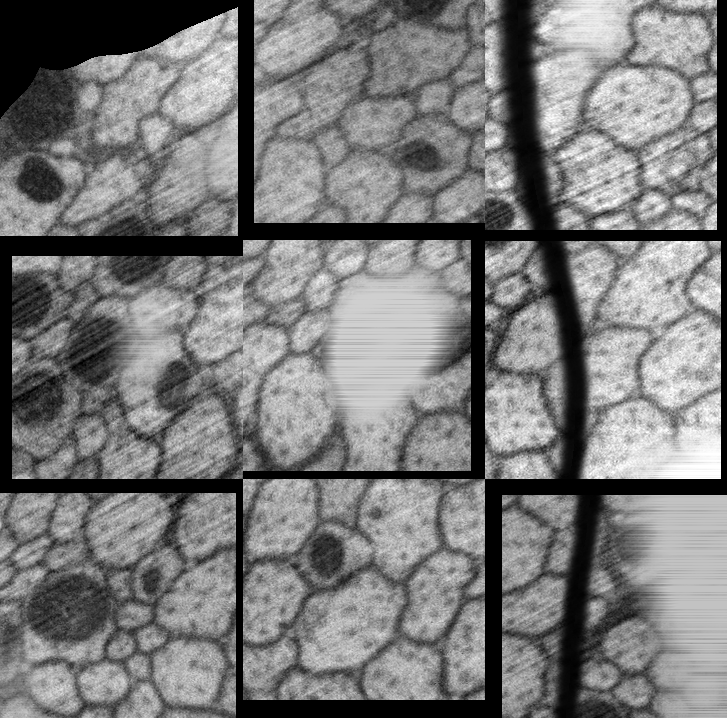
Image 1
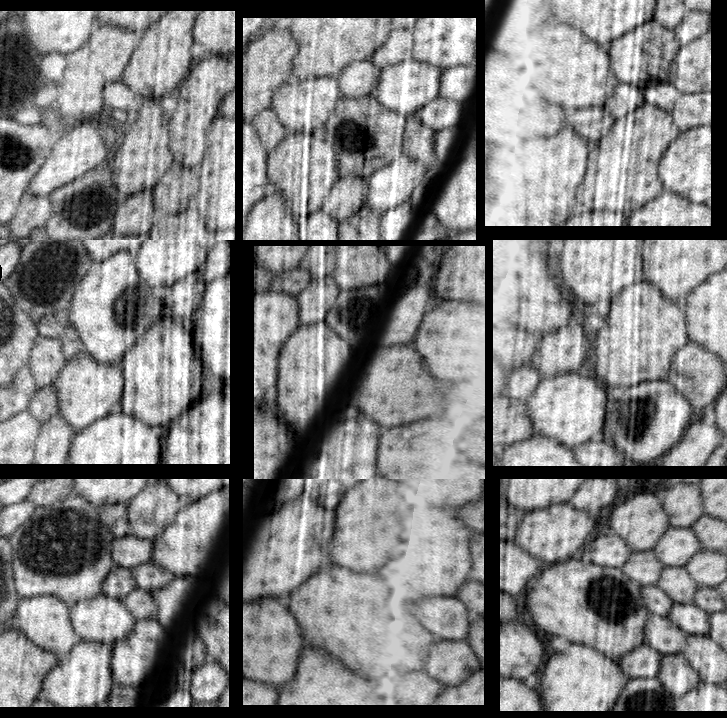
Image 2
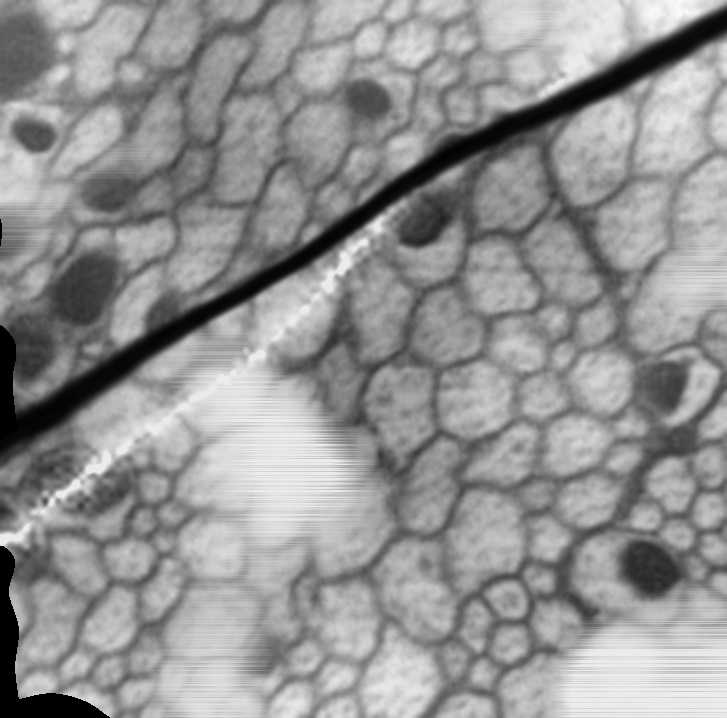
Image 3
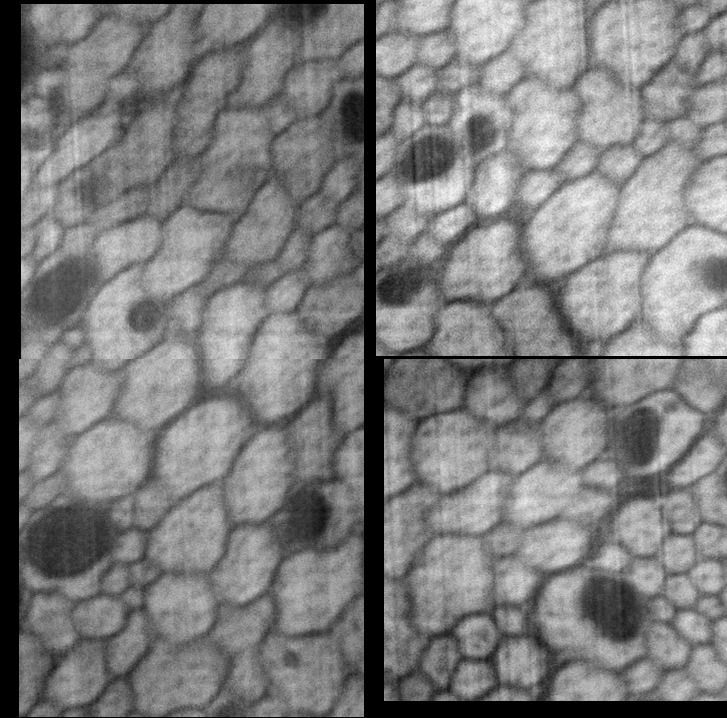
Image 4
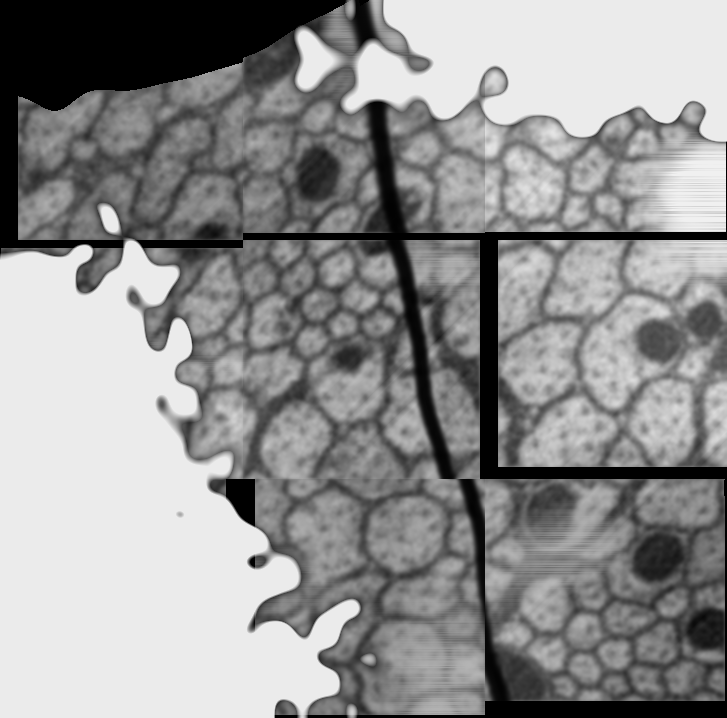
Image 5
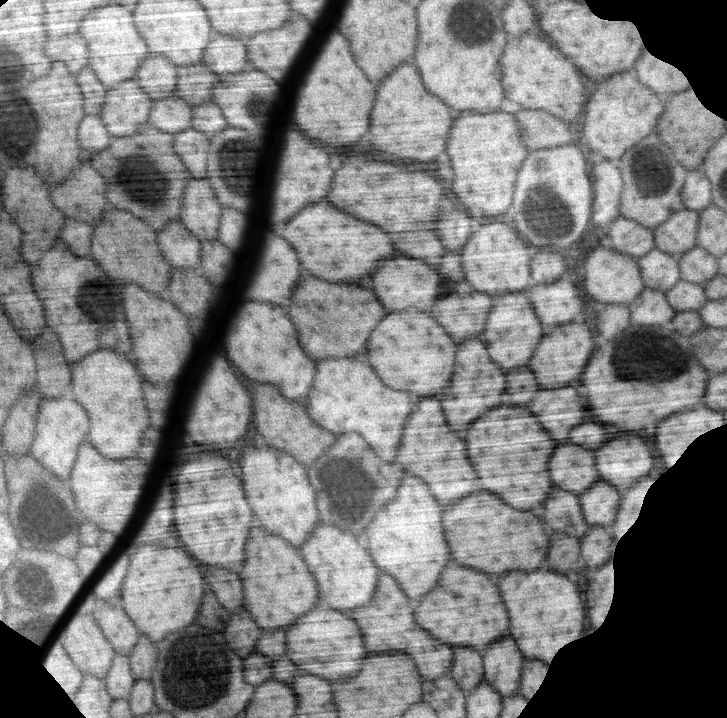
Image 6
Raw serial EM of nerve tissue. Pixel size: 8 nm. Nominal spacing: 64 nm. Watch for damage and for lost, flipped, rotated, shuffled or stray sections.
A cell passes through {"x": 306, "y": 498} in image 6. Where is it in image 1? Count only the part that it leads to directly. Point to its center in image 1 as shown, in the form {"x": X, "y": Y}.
{"x": 283, "y": 515}

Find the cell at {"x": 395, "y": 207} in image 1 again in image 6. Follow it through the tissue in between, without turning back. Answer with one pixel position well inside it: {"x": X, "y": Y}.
{"x": 179, "y": 247}

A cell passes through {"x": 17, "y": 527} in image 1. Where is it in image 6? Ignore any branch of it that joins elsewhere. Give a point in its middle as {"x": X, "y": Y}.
{"x": 86, "y": 644}

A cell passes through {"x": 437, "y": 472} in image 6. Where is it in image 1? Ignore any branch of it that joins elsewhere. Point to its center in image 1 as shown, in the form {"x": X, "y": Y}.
{"x": 435, "y": 590}

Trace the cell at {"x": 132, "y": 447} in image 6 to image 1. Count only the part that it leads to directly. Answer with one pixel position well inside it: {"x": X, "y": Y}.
{"x": 232, "y": 303}

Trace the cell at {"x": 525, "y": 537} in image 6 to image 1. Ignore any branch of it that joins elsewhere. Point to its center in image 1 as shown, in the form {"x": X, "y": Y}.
{"x": 403, "y": 683}

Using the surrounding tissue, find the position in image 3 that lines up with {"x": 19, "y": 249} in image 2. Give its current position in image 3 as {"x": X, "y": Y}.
{"x": 57, "y": 261}

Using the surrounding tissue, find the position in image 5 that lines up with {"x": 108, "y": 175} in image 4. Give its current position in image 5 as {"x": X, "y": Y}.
{"x": 72, "y": 235}

